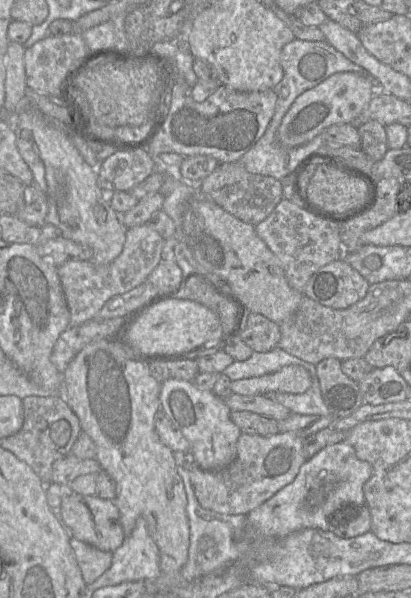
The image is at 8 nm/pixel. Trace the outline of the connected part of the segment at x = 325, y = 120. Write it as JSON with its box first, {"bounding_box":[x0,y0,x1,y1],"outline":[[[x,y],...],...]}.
{"bounding_box":[278,72,373,147],"outline":[[[341,72],[306,90],[282,119],[278,129],[279,142],[286,147],[297,147],[310,142],[332,125],[353,123],[371,101],[372,86],[373,80],[368,74]]]}

